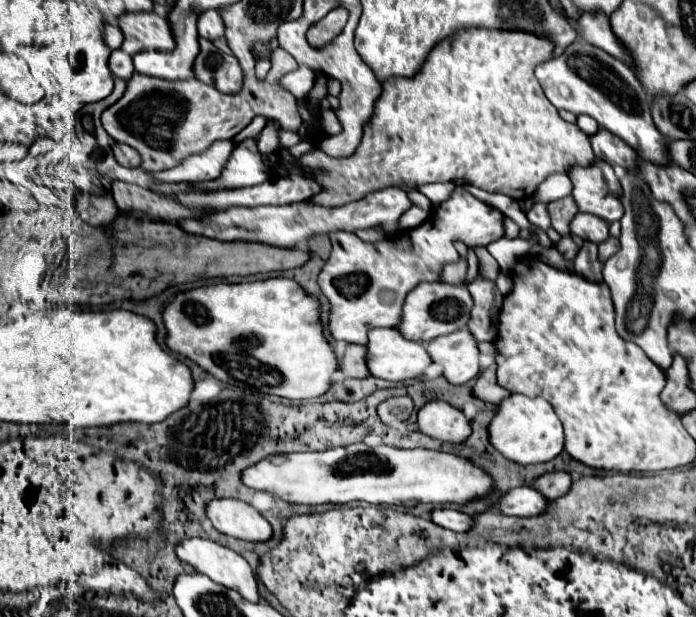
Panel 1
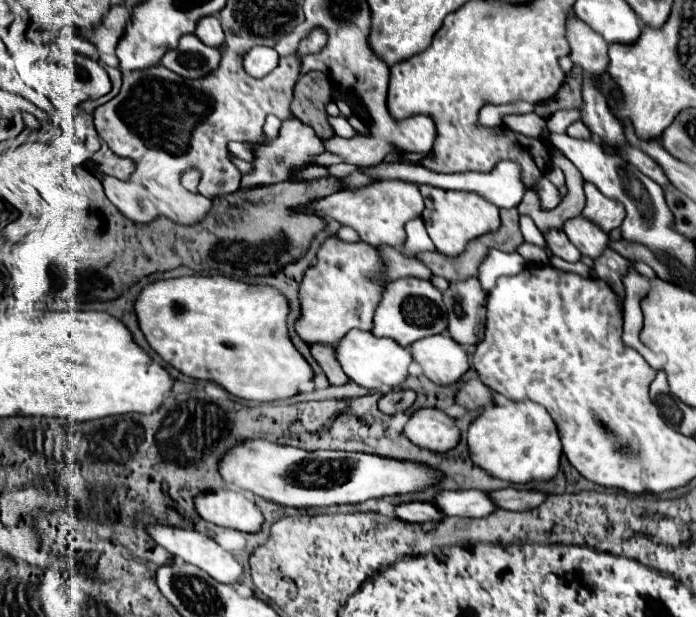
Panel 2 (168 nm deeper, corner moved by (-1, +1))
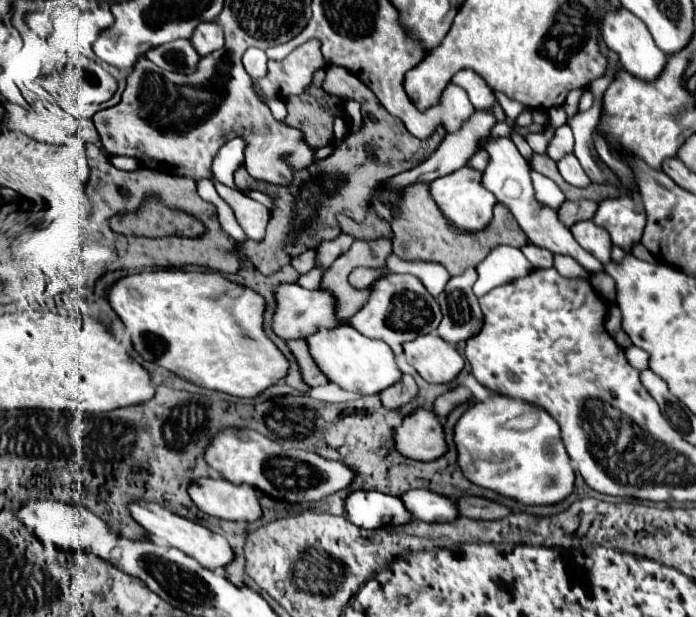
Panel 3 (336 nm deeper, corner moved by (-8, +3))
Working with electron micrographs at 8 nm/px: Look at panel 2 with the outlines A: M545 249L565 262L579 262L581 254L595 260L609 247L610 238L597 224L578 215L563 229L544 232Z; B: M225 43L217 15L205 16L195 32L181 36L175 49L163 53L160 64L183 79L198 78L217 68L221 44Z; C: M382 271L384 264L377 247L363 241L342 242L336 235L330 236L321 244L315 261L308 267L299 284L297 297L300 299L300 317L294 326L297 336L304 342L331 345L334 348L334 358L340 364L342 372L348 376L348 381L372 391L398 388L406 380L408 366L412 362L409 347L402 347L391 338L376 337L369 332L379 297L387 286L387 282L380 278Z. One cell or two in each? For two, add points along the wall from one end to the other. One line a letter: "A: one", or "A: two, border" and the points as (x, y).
A: two, border (563, 229), (566, 237), (581, 253)
B: two, border (192, 33), (207, 45), (217, 49)
C: two, border (368, 331), (357, 328), (350, 329), (331, 345)

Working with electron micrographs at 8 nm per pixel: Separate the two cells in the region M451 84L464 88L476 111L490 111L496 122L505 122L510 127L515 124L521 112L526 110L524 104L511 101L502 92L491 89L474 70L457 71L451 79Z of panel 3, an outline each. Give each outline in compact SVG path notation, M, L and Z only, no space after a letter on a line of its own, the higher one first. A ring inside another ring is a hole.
M461 69L453 75L452 85L461 86L468 95L470 104L476 111L490 111L496 122L505 122L505 110L503 110L495 92L474 70Z
M494 90L494 92L495 96L497 96L497 99L499 100L499 104L501 104L503 110L505 110L505 115L507 116L507 118L505 118L505 123L512 127L521 112L526 110L526 106L517 101L511 101L511 99L507 98L507 96L502 92L497 92L496 90Z

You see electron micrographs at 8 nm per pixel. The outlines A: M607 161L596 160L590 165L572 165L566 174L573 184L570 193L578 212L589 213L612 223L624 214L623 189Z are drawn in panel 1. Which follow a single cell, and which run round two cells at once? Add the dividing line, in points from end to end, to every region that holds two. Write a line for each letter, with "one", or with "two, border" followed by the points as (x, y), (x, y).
A: one

